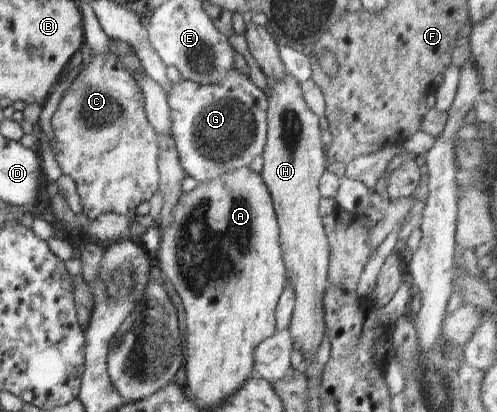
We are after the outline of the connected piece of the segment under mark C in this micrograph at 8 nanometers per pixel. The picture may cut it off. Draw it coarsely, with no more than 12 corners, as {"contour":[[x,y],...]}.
{"contour":[[93,54],[51,119],[82,213],[159,190],[134,73]]}

